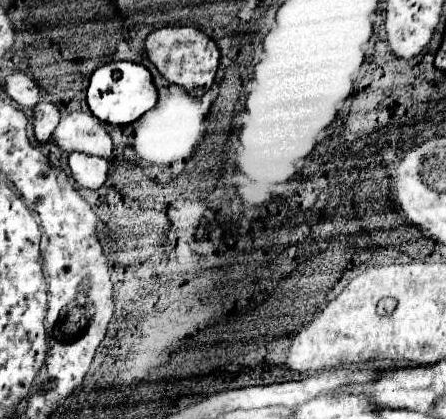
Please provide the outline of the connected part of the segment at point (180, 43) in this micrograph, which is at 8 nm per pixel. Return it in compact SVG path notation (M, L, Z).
M161 27L155 29L147 41L145 41L147 55L151 63L159 69L159 73L169 81L185 91L189 91L193 97L201 97L215 81L215 73L219 67L219 47L213 39L209 39L203 31L195 27Z

